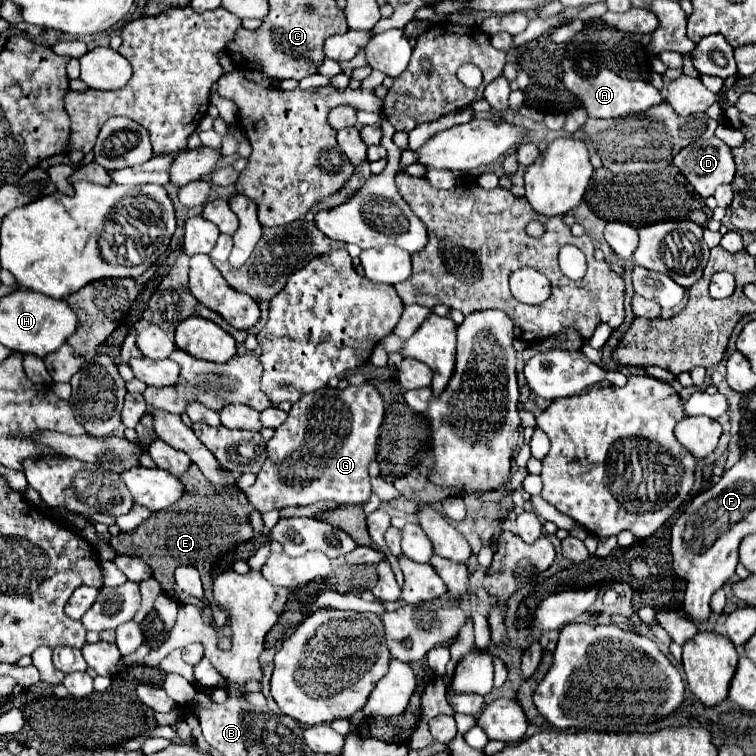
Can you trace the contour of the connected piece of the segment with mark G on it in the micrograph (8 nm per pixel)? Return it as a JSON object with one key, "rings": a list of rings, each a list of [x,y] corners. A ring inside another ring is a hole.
{"rings":[[[369,383],[349,385],[343,391],[325,387],[301,397],[297,403],[293,403],[285,425],[279,425],[275,429],[275,437],[267,441],[269,457],[261,467],[255,485],[245,491],[249,503],[259,513],[267,513],[273,509],[279,511],[291,505],[311,505],[317,501],[335,501],[339,505],[365,505],[371,497],[367,463],[377,459],[377,437],[383,415],[383,399],[379,391]]]}

